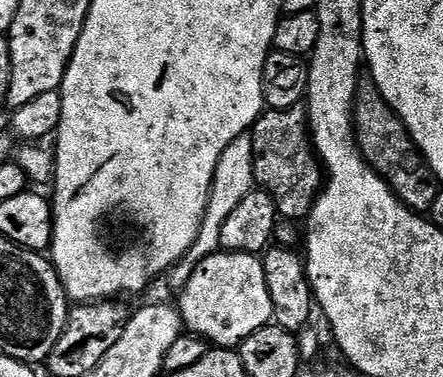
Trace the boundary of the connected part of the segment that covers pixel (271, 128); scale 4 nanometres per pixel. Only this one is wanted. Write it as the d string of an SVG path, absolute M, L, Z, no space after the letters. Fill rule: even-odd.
M305 106L263 110L249 132L254 150L254 182L276 201L279 216L286 221L305 220L324 186L324 171L314 150L311 124L306 124Z

